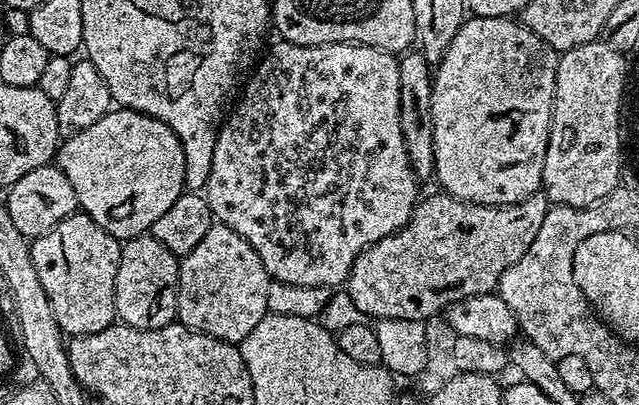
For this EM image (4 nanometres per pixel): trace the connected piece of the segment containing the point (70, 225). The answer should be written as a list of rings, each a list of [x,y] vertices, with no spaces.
[[[77,210],[46,234],[35,237],[31,246],[38,282],[42,282],[42,290],[46,290],[50,306],[54,306],[54,318],[61,333],[72,338],[89,336],[113,324],[117,319],[114,286],[121,241]]]

